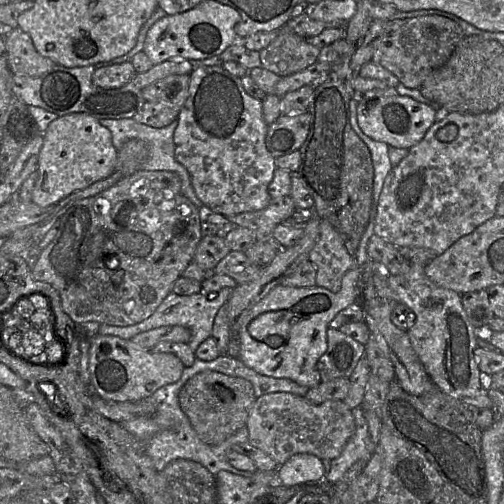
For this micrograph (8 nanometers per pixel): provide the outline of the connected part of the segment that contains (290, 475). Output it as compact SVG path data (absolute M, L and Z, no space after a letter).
M300 453L278 466L278 482L285 486L317 484L325 478L323 461L315 455Z

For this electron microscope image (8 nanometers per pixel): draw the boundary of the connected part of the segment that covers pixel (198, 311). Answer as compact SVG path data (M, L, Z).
M223 288L218 293L211 292L208 295L203 295L201 292L193 295L178 295L171 292L157 310L146 320L125 327L101 324L98 329L98 335L117 336L131 340L135 335L151 329L178 325L190 330L191 339L188 344L191 350L195 352L203 341L212 336L215 317L220 308L229 300L232 292L232 288Z

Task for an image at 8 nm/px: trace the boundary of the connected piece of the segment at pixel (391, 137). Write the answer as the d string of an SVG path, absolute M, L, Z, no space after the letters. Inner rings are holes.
M408 96L365 99L357 107L357 121L361 130L371 139L394 148L410 149L417 144L436 121L435 117L433 108Z

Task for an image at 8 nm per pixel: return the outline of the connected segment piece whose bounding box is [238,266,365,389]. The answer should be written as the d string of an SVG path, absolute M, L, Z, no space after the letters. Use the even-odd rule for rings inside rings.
M354 266L343 277L341 289L334 293L326 288L278 285L238 319L241 341L239 360L259 374L286 378L309 389L320 384L317 368L328 347L330 322L343 309L359 301L364 279L364 266Z

